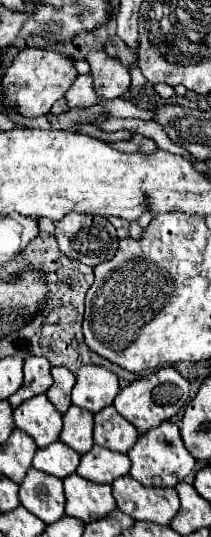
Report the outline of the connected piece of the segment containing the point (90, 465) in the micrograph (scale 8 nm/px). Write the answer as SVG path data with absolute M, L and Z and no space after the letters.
M94 446L90 452L86 452L76 468L76 472L82 478L98 484L110 484L114 482L114 478L128 474L128 470L130 470L128 454L118 454L102 446Z

